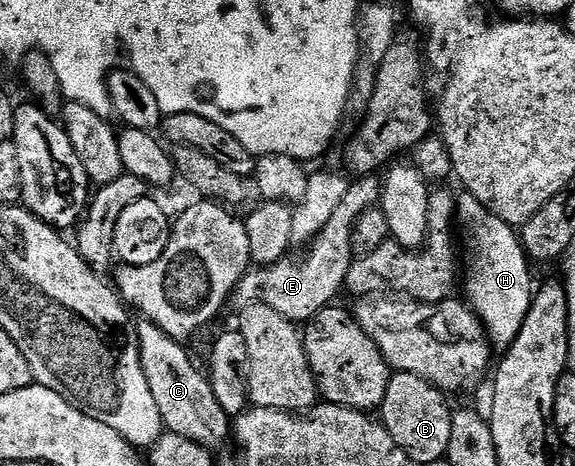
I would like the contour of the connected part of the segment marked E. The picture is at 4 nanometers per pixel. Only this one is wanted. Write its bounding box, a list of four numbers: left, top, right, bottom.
[233,177,382,324]

